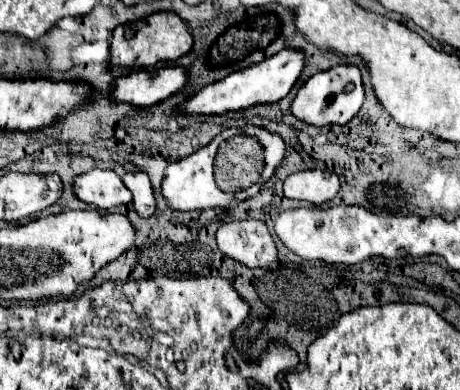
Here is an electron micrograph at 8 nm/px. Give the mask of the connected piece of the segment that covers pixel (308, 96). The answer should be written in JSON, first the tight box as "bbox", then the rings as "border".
{"bbox":[290,66,364,126],"border":[[[334,66],[330,70],[310,76],[296,92],[290,104],[292,116],[312,126],[332,126],[350,122],[360,106],[364,104],[364,88],[360,80],[360,70],[356,66]]]}

